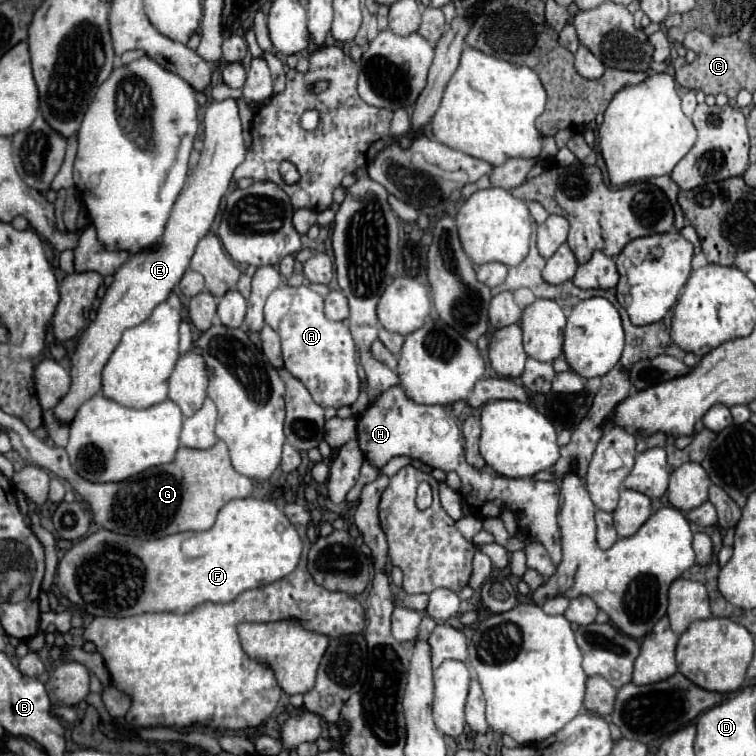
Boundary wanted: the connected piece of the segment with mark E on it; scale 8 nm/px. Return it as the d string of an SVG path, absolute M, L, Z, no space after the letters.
M225 99L221 103L211 103L205 109L205 139L203 139L203 151L199 165L191 173L191 177L185 181L173 211L167 219L163 241L157 249L143 249L127 263L121 265L121 269L115 273L113 283L107 287L97 319L85 329L85 333L79 339L79 345L71 357L71 389L67 397L55 407L55 417L61 423L69 423L77 409L97 395L101 391L101 371L111 357L113 349L119 345L123 331L143 323L151 311L163 303L171 289L181 281L185 269L189 267L189 261L193 257L195 245L201 237L207 235L207 231L213 225L213 219L219 211L219 201L225 195L233 171L239 163L245 161L245 141L241 135L241 121L235 99Z

